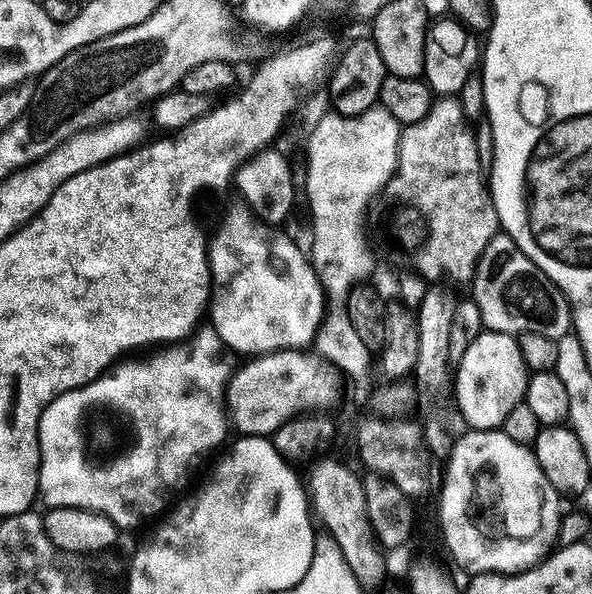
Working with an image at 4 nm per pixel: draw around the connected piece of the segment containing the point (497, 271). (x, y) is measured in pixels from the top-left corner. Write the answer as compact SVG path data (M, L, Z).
M504 231L497 232L481 252L481 258L477 260L477 269L471 278L471 299L479 307L479 315L483 315L483 323L488 332L545 335L545 313L541 307L537 307L537 313L523 315L521 279L527 277L527 269L533 271L531 267L527 267L530 263L531 259L523 255L520 247Z

